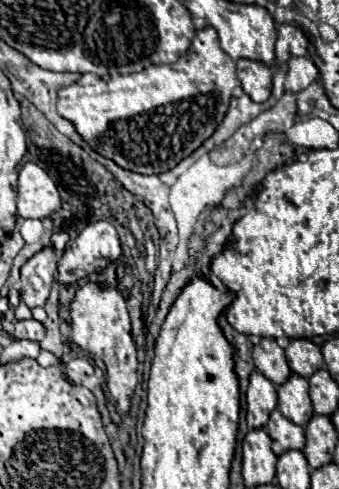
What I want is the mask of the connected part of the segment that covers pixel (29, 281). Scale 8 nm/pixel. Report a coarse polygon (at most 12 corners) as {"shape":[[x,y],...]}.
{"shape":[[48,246],[20,270],[20,296],[44,306],[58,256]]}

